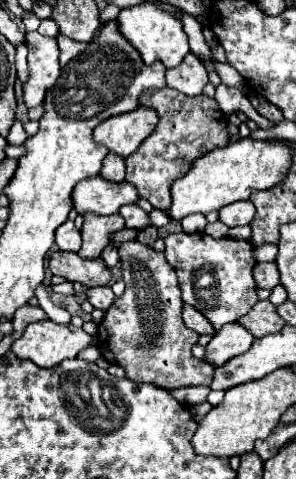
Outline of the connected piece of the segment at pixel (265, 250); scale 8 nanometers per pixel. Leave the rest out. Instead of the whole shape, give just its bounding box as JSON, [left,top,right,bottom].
[253,244,277,262]

